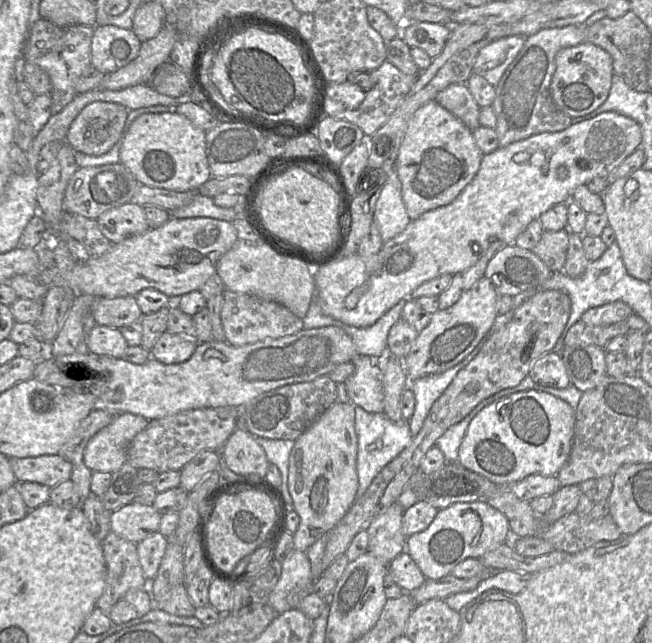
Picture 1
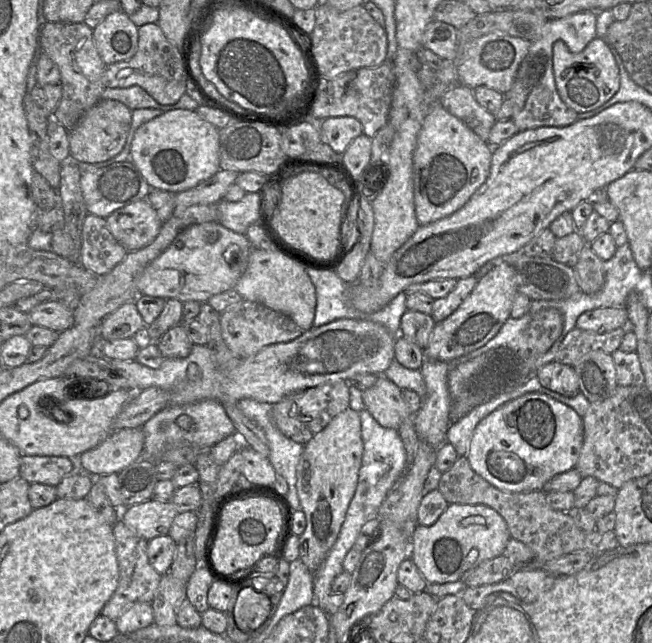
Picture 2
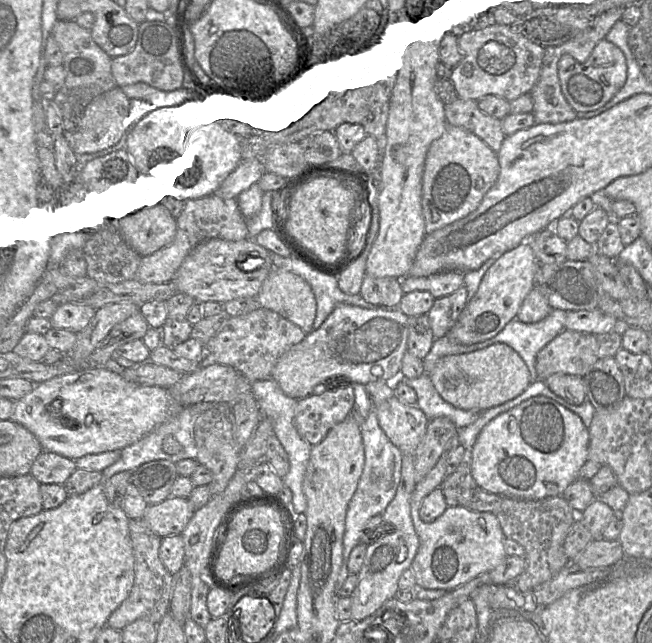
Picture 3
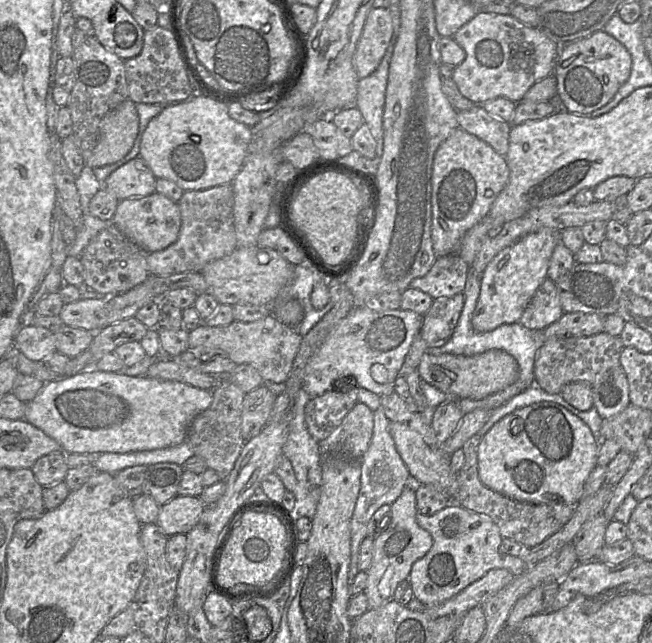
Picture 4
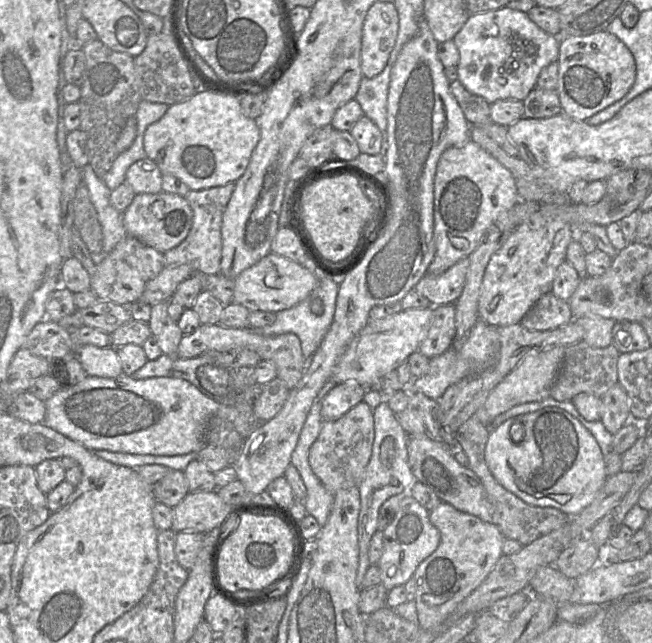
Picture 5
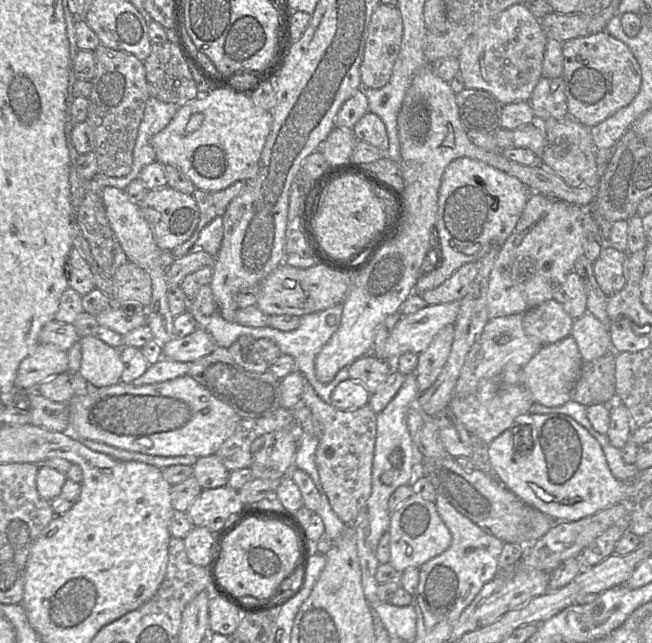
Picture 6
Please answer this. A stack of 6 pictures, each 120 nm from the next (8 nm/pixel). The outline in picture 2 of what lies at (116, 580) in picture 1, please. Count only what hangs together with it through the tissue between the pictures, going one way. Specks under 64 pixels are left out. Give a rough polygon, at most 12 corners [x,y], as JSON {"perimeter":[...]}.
{"perimeter":[[121,519],[113,525],[119,580],[101,610],[115,621],[151,603],[162,575],[148,541]]}

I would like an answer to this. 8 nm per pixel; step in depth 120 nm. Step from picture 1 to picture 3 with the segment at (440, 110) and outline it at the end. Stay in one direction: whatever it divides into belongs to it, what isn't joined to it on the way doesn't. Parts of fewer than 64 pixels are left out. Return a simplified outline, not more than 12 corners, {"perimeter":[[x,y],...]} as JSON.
{"perimeter":[[446,121],[424,162],[426,235],[475,211],[497,153]]}

